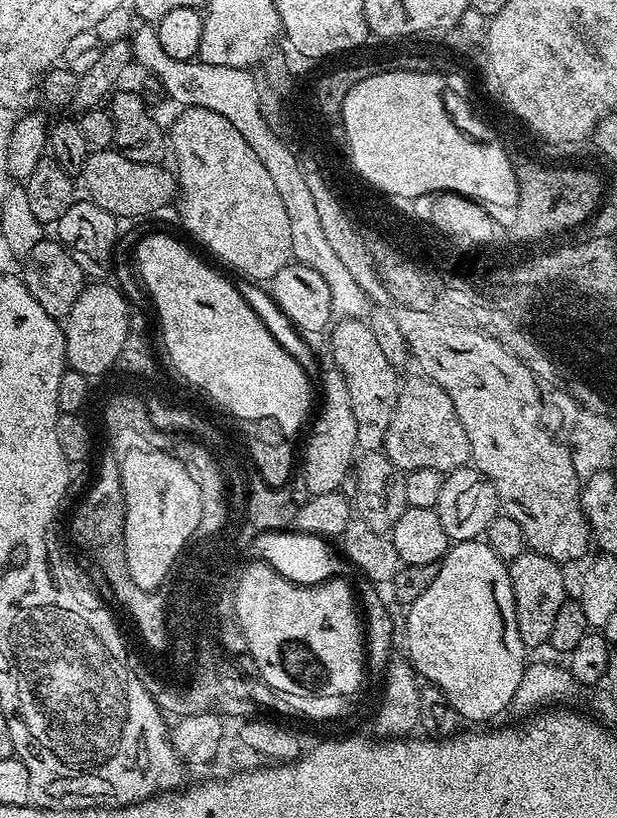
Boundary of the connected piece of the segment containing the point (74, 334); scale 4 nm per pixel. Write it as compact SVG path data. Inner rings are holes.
M92 282L78 294L78 302L70 306L70 314L63 317L67 367L83 376L95 378L117 367L119 352L126 341L130 307L128 300L112 284Z

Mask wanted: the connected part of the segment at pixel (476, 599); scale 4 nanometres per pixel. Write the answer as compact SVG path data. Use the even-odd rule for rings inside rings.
M483 539L461 540L453 543L443 560L439 561L434 574L434 582L430 582L430 586L426 586L426 590L422 590L422 594L418 594L418 598L414 598L414 602L407 605L406 612L408 612L408 621L404 624L404 640L408 643L406 658L416 669L417 677L423 678L431 687L439 688L448 695L449 702L456 707L457 717L464 719L465 716L468 720L492 720L499 712L509 711L514 698L514 690L518 690L518 682L522 682L522 674L526 667L526 659L524 660L526 649L518 634L518 618L514 610L514 590L510 586L508 564L500 560L498 554L494 554L494 550L490 550L490 546L484 543Z

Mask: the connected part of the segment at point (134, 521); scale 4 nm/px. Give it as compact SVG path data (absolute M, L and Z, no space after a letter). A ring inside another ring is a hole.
M154 450L130 453L128 465L122 471L126 506L126 566L130 566L130 578L134 578L134 582L145 590L154 590L168 580L168 571L177 567L186 540L198 528L202 518L198 486L177 456Z

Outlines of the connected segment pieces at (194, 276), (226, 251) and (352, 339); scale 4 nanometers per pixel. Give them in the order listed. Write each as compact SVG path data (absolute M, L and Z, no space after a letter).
M164 232L146 237L137 246L136 268L144 279L147 294L153 295L156 304L160 304L162 334L168 340L169 360L174 362L175 375L189 379L195 385L202 385L212 396L218 397L218 402L227 404L228 408L233 408L241 417L275 418L285 437L292 438L300 427L305 427L313 411L313 381L304 373L302 366L298 366L298 362L294 362L294 358L290 358L282 346L278 346L274 334L266 330L258 314L254 314L246 298L242 298L239 287L235 283L231 284L223 276L223 271L215 272L182 241Z
M185 107L181 112L184 113L172 124L172 132L170 128L170 152L173 157L176 155L174 175L178 185L180 220L185 230L202 247L209 248L225 264L225 269L233 268L237 277L253 282L271 280L282 266L289 264L293 254L290 218L286 218L286 209L269 171L256 160L258 154L250 150L250 142L233 132L231 122L225 116L205 108Z
M363 319L340 320L331 332L332 360L336 363L333 365L335 371L346 378L346 386L350 390L350 410L354 410L354 423L358 426L357 449L364 452L383 449L386 429L390 426L402 387L401 381L396 381L398 372L382 354L374 331Z

